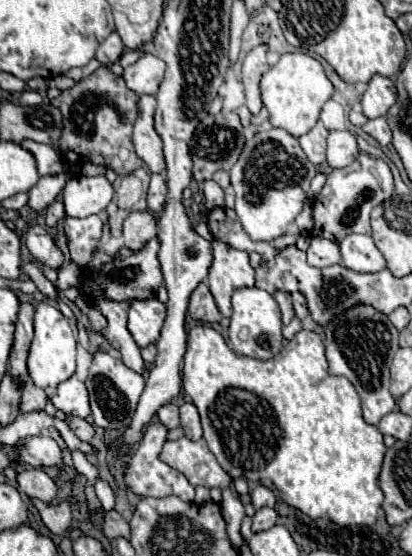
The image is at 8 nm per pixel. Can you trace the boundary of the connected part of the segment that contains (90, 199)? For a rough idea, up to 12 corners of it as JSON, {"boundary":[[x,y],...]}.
{"boundary":[[72,177],[62,203],[70,217],[102,213],[114,189],[106,177]]}

